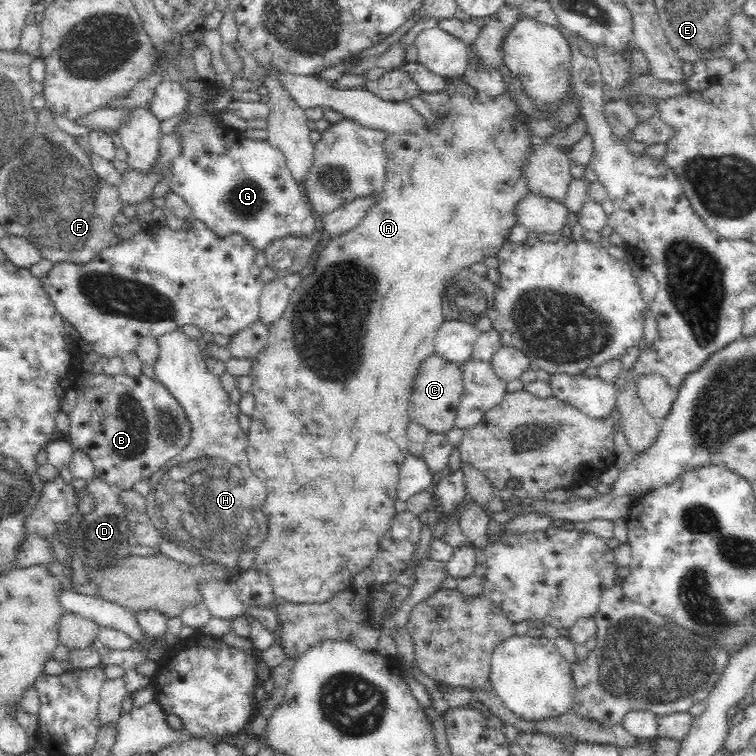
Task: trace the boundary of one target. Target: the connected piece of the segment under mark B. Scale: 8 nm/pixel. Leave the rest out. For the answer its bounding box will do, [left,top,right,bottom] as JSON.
[64,369,195,490]

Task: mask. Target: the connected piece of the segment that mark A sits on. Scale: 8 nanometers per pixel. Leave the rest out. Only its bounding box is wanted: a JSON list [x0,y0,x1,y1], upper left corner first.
[247,78,530,605]

